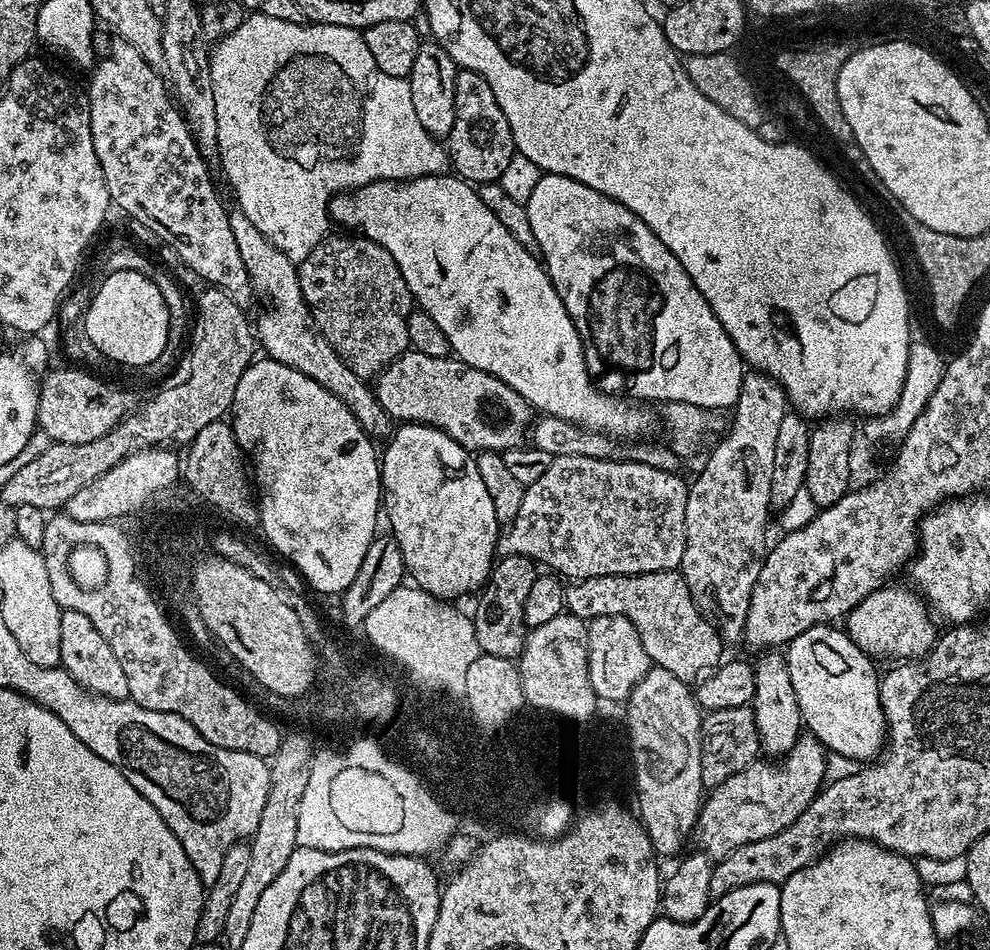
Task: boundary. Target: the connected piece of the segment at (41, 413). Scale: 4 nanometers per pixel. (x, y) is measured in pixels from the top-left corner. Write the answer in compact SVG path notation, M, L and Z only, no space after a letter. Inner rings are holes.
M76 366L50 371L39 381L39 404L36 411L37 427L53 443L81 445L100 438L118 421L135 409L132 393L120 390ZM80 369L80 370L78 370Z

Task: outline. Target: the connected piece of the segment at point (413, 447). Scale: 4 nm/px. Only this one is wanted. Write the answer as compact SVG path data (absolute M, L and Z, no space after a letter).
M401 423L388 442L388 449L385 452L383 449L380 460L380 482L386 489L386 520L388 516L392 527L389 529L402 550L407 575L416 579L413 580L415 587L437 598L464 596L483 589L498 556L502 526L494 514L490 490L486 490L482 474L478 474L476 456L442 430L428 424Z

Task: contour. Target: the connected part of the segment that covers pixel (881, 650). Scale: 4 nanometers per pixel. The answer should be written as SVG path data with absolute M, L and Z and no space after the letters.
M911 587L908 588L875 588L848 613L848 637L869 656L893 656L893 661L908 662L925 656L937 643L938 631L936 632L936 624L932 621L934 616L929 605L923 595L917 594Z

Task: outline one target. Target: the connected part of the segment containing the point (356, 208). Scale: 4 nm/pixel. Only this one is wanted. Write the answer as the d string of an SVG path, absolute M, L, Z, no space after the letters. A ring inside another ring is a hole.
M429 174L419 176L413 180L376 180L373 184L361 184L355 190L339 193L329 200L329 217L335 223L337 220L338 223L345 224L348 227L345 229L355 230L361 237L368 237L374 242L380 243L393 255L394 261L398 264L398 270L401 271L402 278L405 279L406 286L412 292L413 301L418 305L419 311L430 314L430 318L434 318L434 322L438 322L442 334L446 334L446 338L450 342L455 359L475 368L486 370L486 374L494 374L502 382L506 382L514 390L518 390L518 394L522 394L522 398L526 398L537 413L546 416L557 416L563 420L580 424L583 428L603 432L605 436L613 438L621 438L620 436L643 437L640 435L647 430L648 424L644 421L643 414L635 408L637 405L627 399L624 399L625 401L615 400L614 397L599 392L592 385L593 377L590 375L588 366L584 361L584 343L580 341L578 330L574 326L574 322L570 318L558 290L552 284L551 278L548 277L547 268L533 253L524 249L518 242L518 238L514 238L514 234L510 234L510 230L506 230L506 226L502 226L502 222L498 222L498 218L494 218L494 214L488 209L486 202L482 202L479 191L473 185L466 180L460 179L455 174L440 175Z

